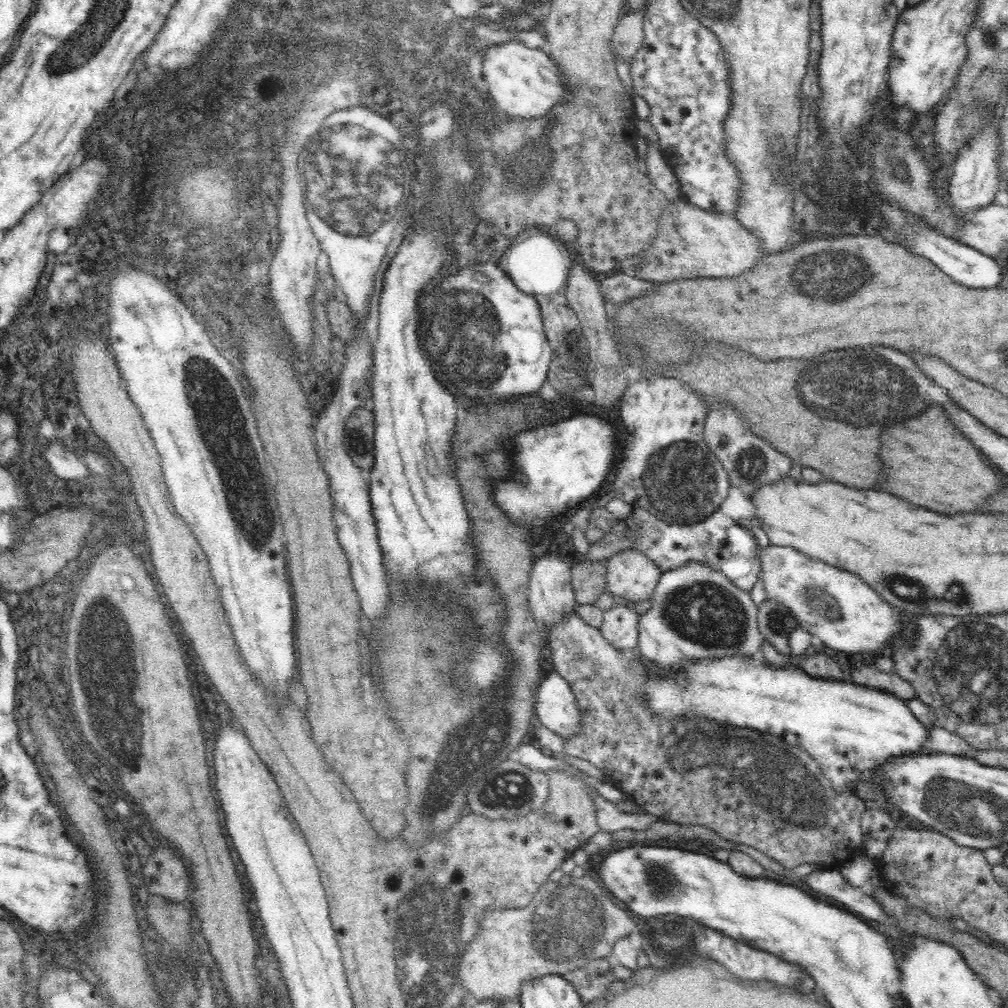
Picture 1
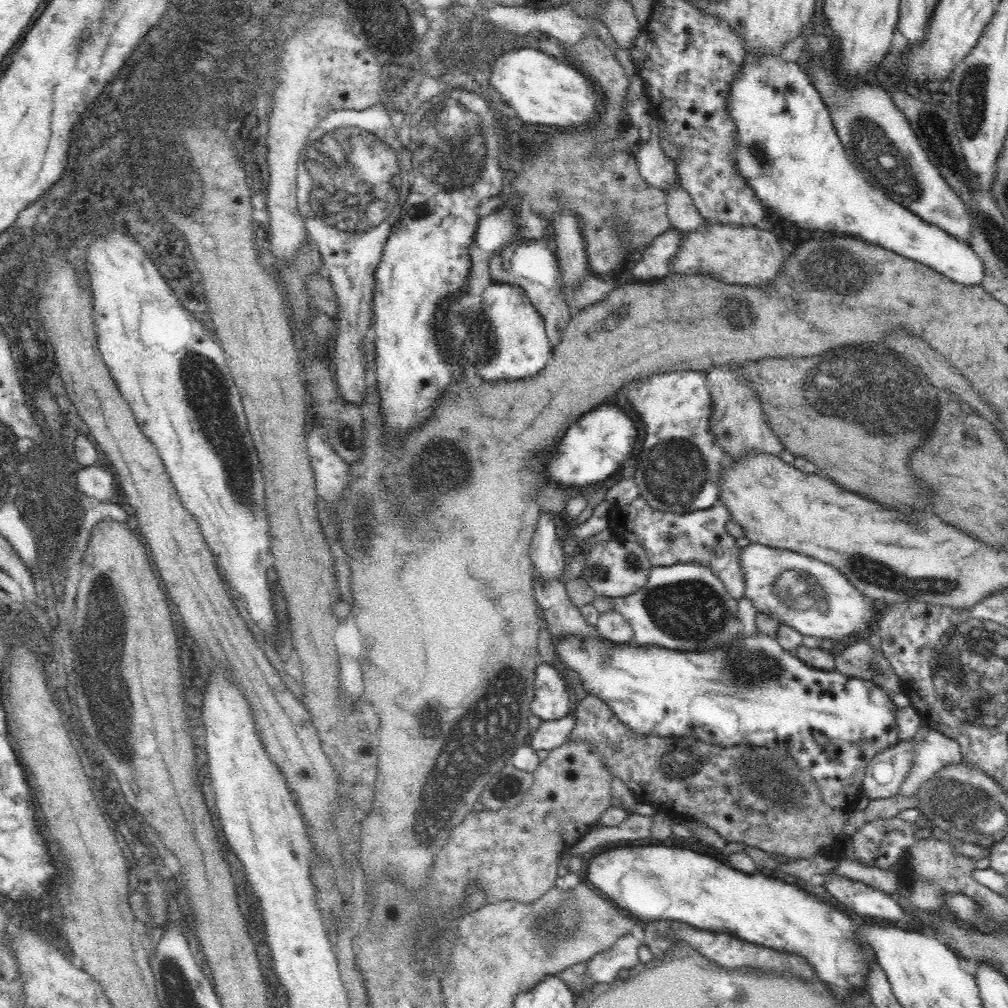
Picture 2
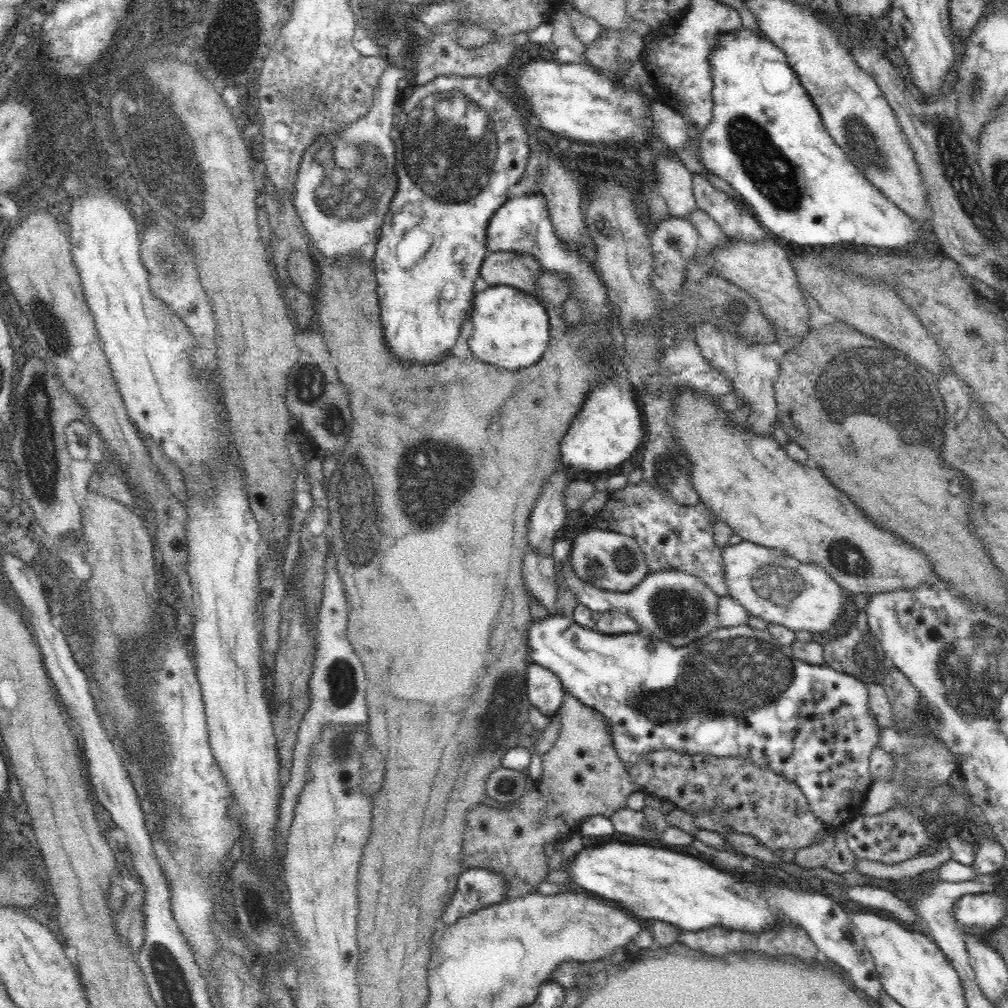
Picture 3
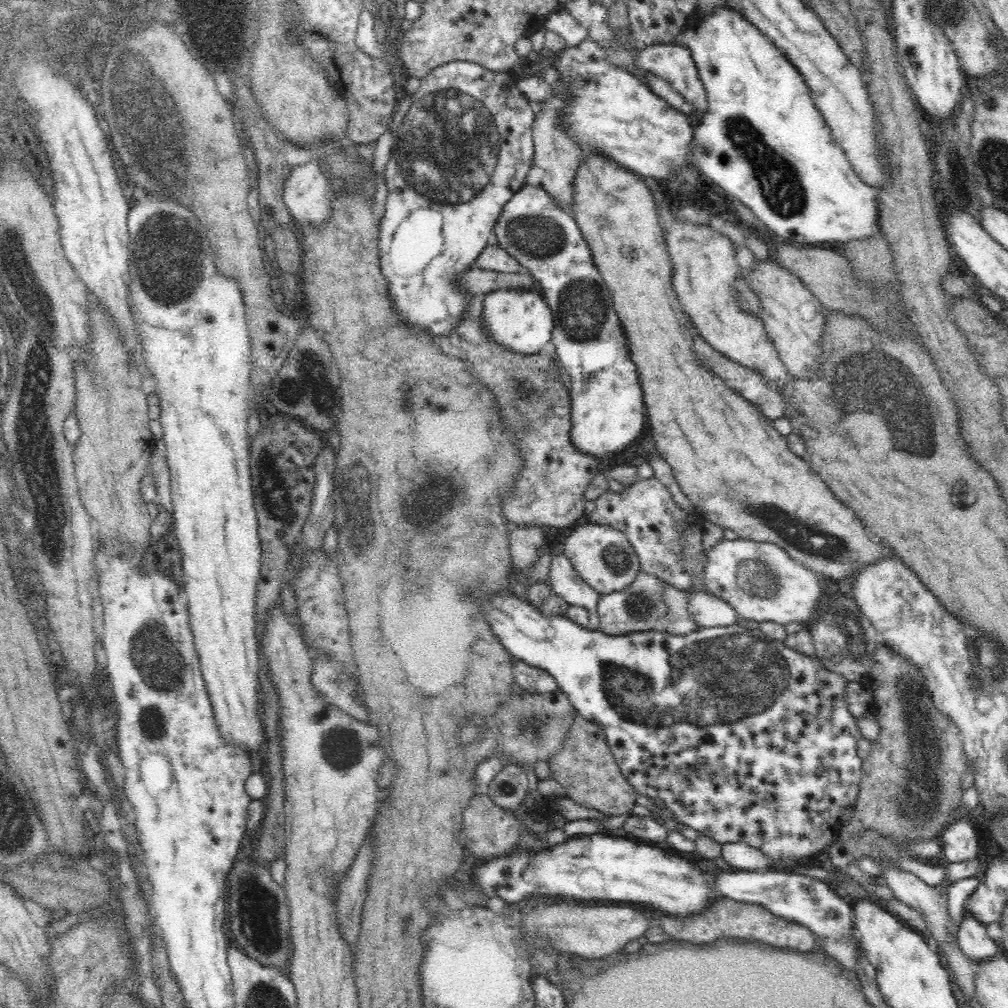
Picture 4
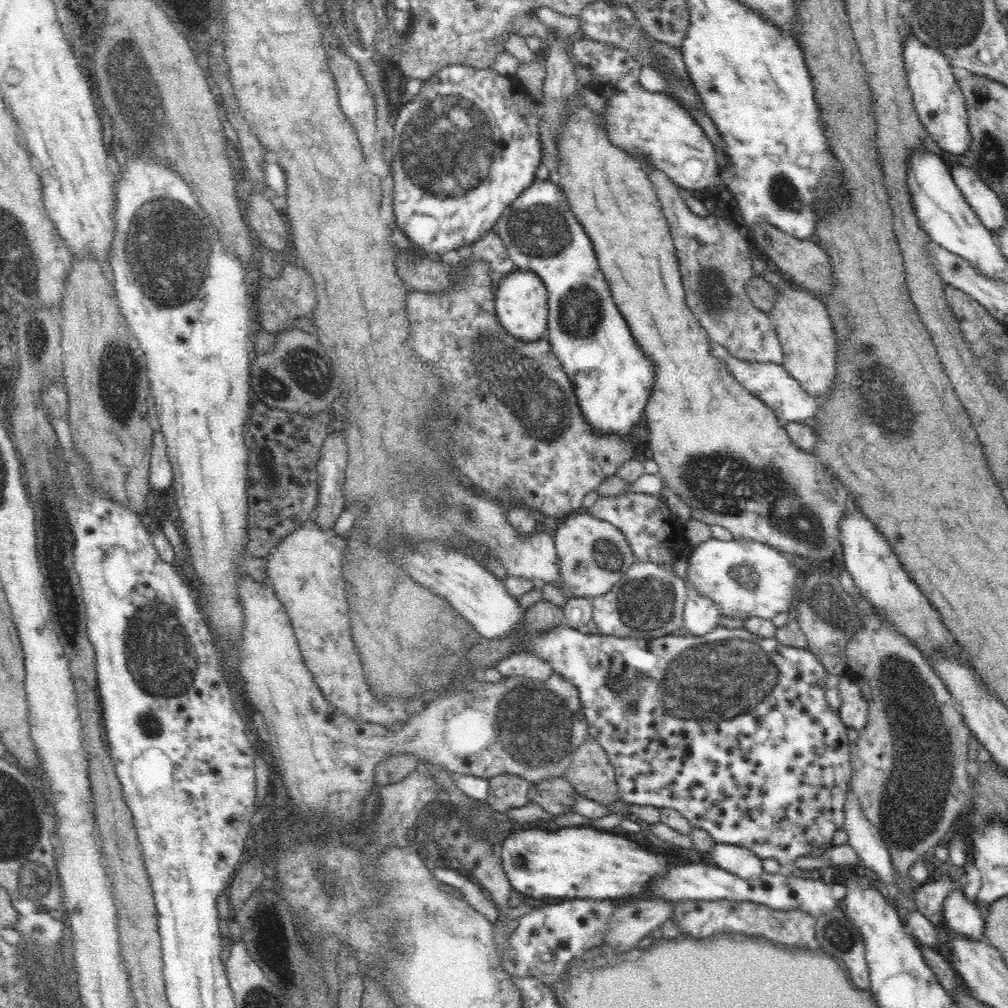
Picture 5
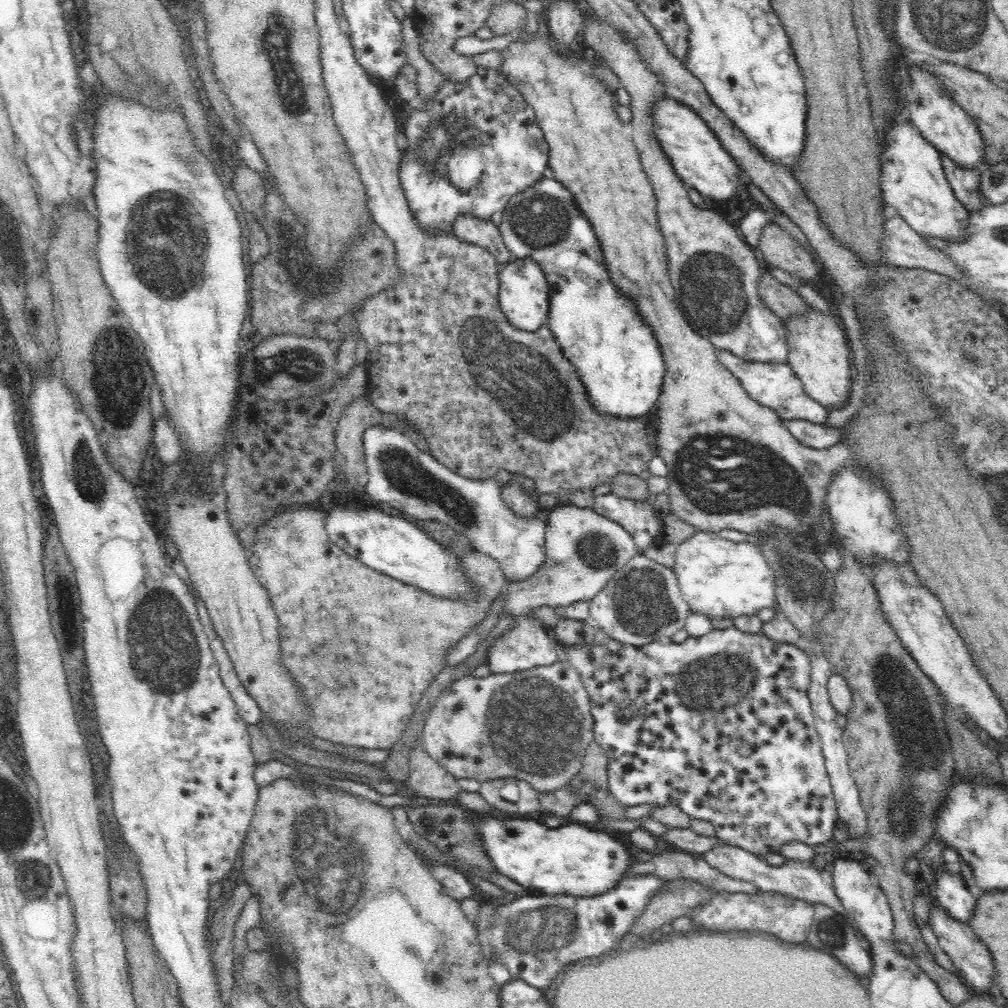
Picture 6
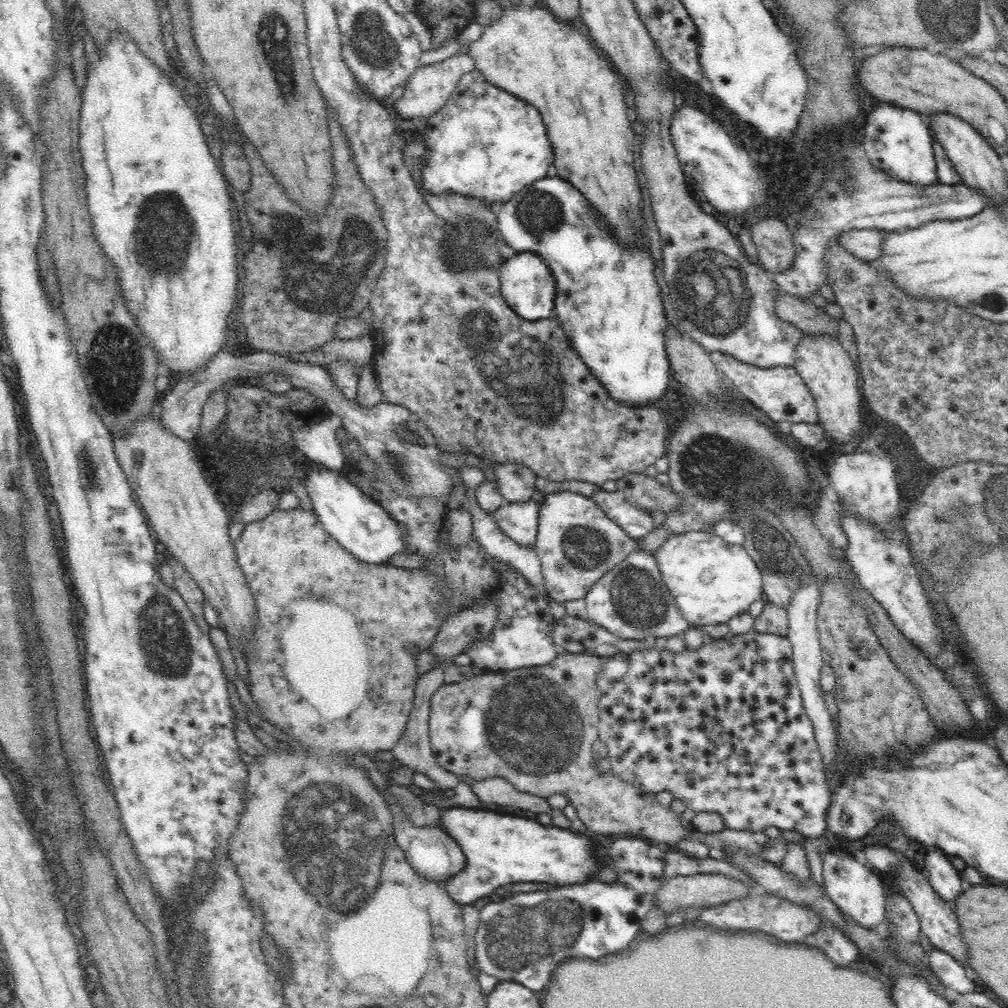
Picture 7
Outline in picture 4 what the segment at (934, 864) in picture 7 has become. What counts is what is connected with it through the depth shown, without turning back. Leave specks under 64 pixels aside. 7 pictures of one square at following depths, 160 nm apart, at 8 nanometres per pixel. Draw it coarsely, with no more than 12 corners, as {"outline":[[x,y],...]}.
{"outline":[[964,914],[956,937],[971,960],[987,962],[998,954],[986,925]]}

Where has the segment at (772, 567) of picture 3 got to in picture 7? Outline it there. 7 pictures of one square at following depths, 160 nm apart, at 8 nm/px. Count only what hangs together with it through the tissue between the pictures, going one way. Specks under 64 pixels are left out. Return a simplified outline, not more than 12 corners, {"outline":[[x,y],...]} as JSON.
{"outline":[[713,530],[653,555],[690,625],[727,623],[764,596],[743,545]]}

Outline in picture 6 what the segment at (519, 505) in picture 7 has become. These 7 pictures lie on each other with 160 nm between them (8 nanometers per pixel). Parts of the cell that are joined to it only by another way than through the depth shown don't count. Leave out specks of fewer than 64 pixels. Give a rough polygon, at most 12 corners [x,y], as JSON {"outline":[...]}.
{"outline":[[383,425],[364,496],[450,526],[512,583],[544,566],[547,522]]}

